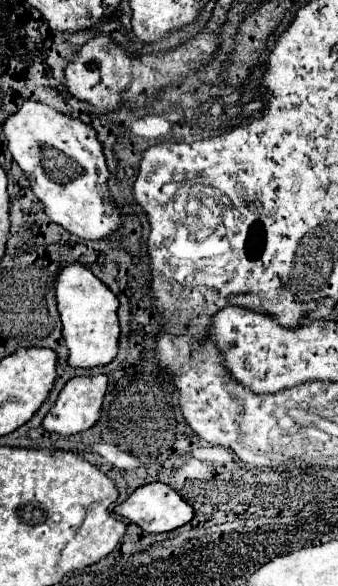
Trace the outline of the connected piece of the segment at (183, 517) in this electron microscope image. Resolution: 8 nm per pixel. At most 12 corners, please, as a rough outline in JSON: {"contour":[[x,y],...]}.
{"contour":[[165,483],[137,487],[113,509],[143,531],[173,531],[193,519]]}

